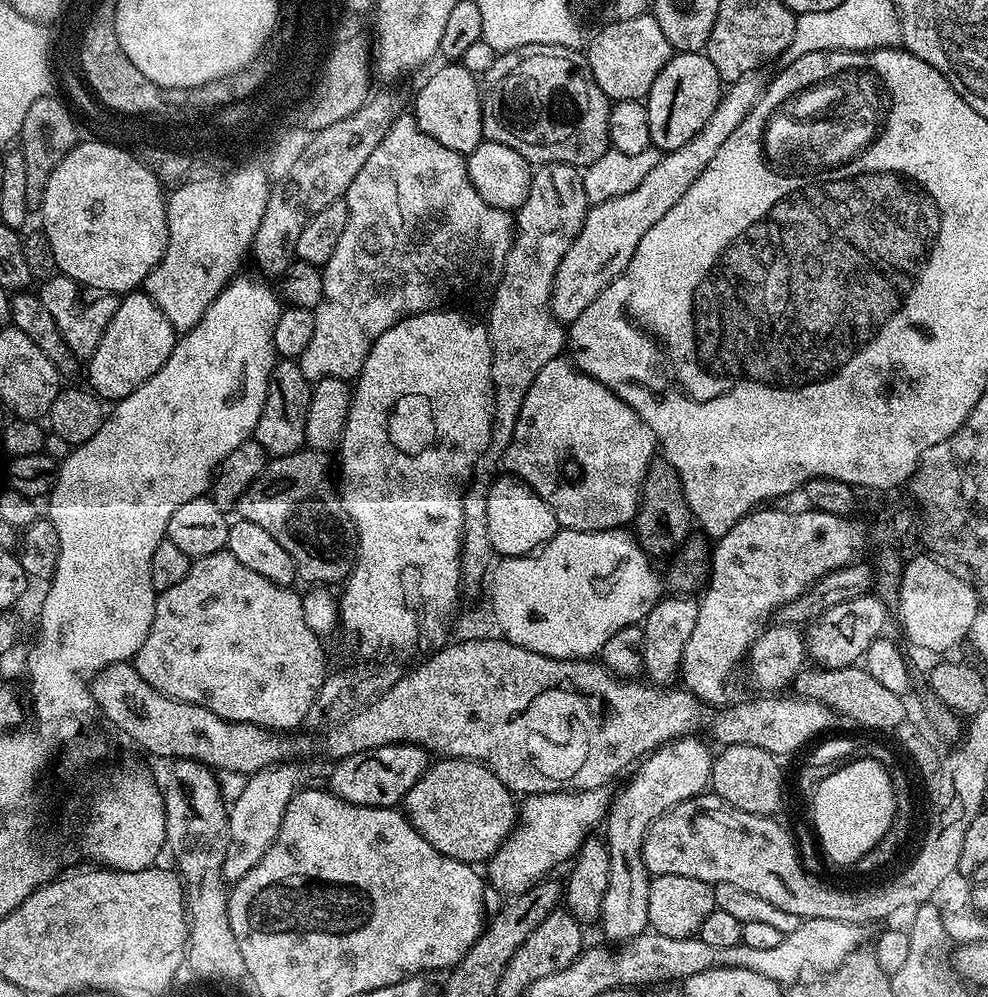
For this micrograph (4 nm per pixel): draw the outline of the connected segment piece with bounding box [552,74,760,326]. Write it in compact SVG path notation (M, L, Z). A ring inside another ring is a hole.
M760 74L731 81L706 126L702 126L702 130L690 142L686 142L686 146L661 155L658 166L654 166L654 170L650 170L650 174L646 174L646 178L638 182L634 190L589 207L582 230L578 238L574 238L574 246L566 250L566 258L562 258L554 278L552 315L561 324L573 324L578 314L582 314L582 310L586 310L586 306L590 306L590 302L594 302L594 298L598 298L598 294L602 294L602 290L606 290L606 286L610 286L610 282L614 282L614 278L626 270L630 258L634 258L634 250L638 250L638 242L642 242L642 234L646 234L646 230L650 230L650 226L654 226L654 222L658 222L658 218L662 218L662 214L666 214L666 210L670 210L670 206L674 206L674 202L678 202L686 190L690 190L698 174L710 166L710 160L714 154L718 154L720 140L724 140L724 136L736 128L736 120L748 112L748 104L756 104L758 89Z

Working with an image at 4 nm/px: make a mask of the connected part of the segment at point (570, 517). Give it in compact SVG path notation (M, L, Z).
M557 358L546 362L546 366L542 366L542 370L538 370L538 378L534 378L530 390L526 390L526 402L522 402L522 410L516 419L512 441L508 449L504 451L502 464L517 480L523 480L524 483L529 484L540 495L542 502L546 502L546 506L550 506L550 510L554 510L554 518L560 528L569 528L579 532L597 532L611 528L624 528L635 521L636 510L640 506L642 482L657 452L656 435L652 433L650 426L646 426L646 422L642 422L642 418L633 408L626 406L626 402L622 402L622 398L618 398L618 394L614 394L609 388L602 386L602 382L598 382L587 373L580 371L571 359Z

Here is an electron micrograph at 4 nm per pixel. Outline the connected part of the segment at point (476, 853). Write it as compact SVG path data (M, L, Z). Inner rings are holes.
M440 758L428 767L418 782L410 786L410 790L402 801L402 811L408 817L408 821L434 846L434 850L441 852L443 856L449 856L463 864L473 866L481 862L487 862L500 848L500 843L512 833L518 819L517 797L505 786L500 779L477 760L465 760L463 758Z

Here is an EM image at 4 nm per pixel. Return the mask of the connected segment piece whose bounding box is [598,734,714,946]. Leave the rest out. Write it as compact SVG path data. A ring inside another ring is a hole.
M696 734L681 736L660 745L655 752L649 752L635 765L633 776L625 782L624 789L613 795L606 817L610 882L606 882L606 898L602 898L598 921L598 927L604 931L606 939L613 940L613 945L633 940L649 927L650 877L640 856L644 833L663 812L701 795L709 787L714 752L700 738Z

